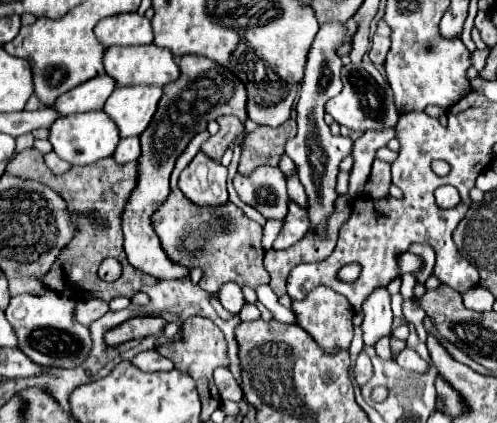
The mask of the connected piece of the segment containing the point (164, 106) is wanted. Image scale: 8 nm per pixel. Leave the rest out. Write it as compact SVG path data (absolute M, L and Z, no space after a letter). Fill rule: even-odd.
M181 56L179 58L181 76L163 86L163 98L159 102L157 114L153 116L149 128L141 134L141 158L139 158L139 182L131 194L125 212L123 212L123 234L125 234L125 252L129 264L145 274L151 274L159 280L185 278L189 268L183 268L169 260L161 248L159 236L151 228L151 214L165 202L169 196L169 176L179 154L187 148L189 140L207 128L209 120L215 120L223 114L233 114L241 122L247 120L247 90L231 70L215 64L205 56Z

